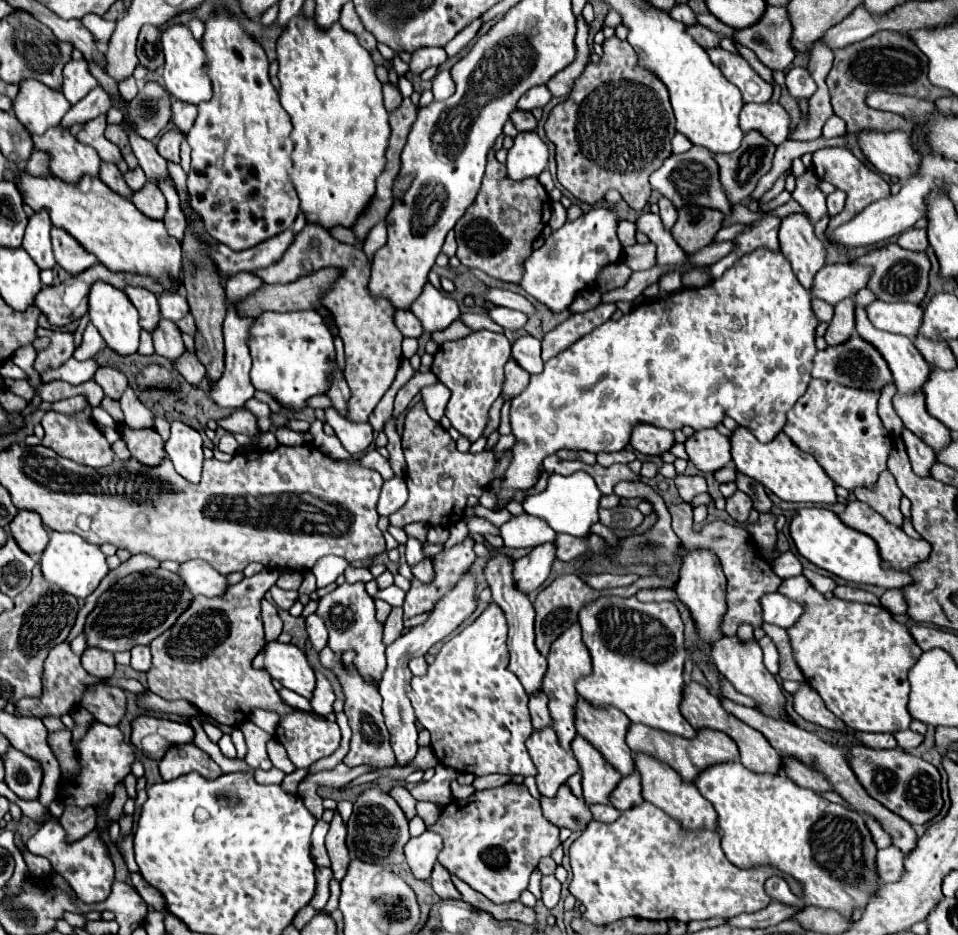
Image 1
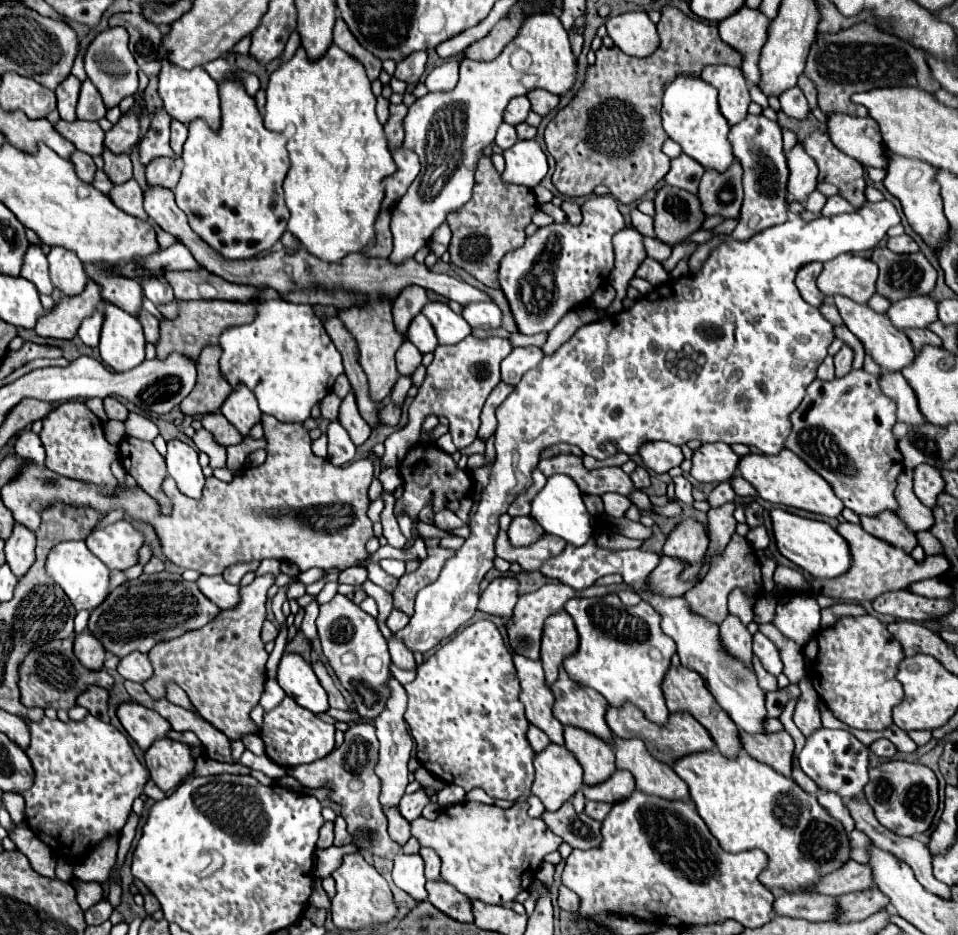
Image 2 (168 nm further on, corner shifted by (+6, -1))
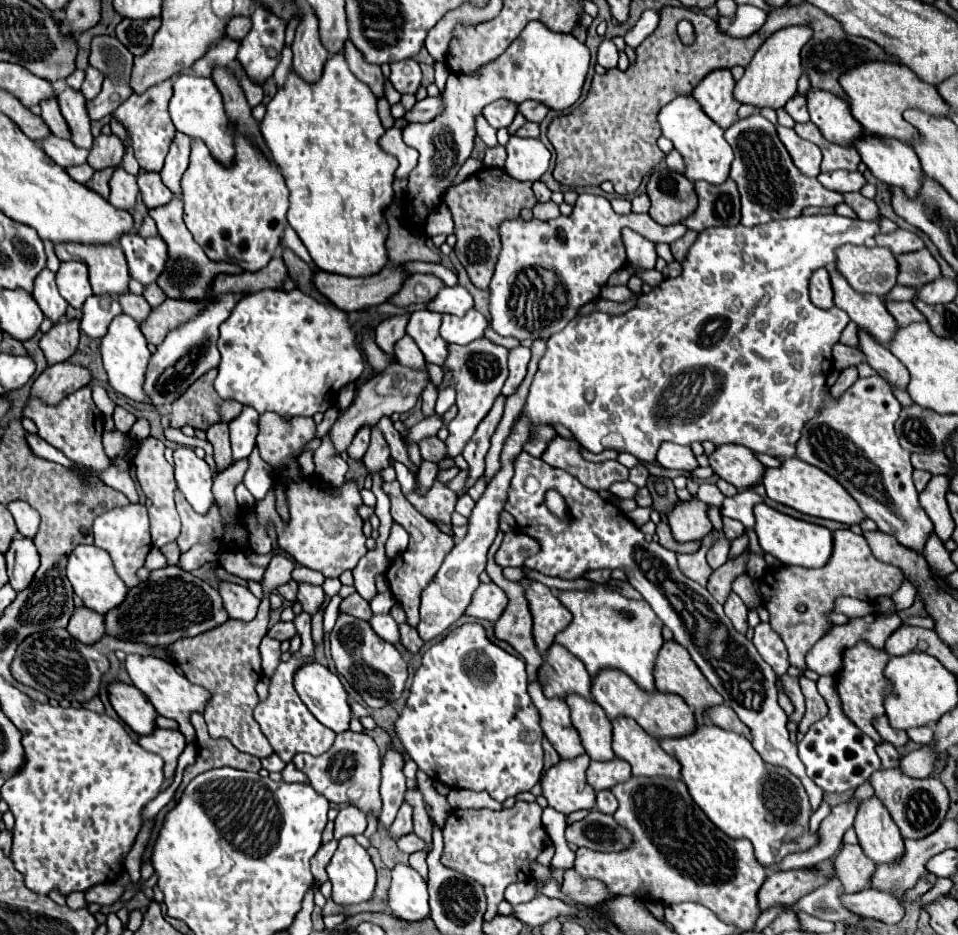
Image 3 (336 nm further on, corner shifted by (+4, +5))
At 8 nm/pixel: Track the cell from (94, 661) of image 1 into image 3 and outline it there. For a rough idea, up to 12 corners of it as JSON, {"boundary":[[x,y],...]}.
{"boundary":[[86,606],[74,608],[68,632],[80,642],[104,634],[104,616]]}

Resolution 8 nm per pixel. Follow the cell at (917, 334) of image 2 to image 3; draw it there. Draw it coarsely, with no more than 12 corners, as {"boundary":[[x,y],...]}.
{"boundary":[[886,300],[898,326],[926,320],[912,302]]}

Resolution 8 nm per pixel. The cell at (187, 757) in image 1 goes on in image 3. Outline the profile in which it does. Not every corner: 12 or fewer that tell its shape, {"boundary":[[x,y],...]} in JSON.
{"boundary":[[154,728],[138,744],[162,756],[164,776],[172,778],[184,736]]}

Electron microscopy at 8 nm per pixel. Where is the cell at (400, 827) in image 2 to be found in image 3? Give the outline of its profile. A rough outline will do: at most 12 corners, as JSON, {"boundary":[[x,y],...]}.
{"boundary":[[416,834],[398,840],[398,848],[406,854],[426,850],[424,840]]}

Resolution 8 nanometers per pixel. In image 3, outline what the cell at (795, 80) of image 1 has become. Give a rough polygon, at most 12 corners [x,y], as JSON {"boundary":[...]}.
{"boundary":[[794,96],[784,106],[794,122],[808,122],[806,98]]}

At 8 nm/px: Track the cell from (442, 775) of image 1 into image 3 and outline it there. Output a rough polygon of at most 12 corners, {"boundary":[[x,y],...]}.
{"boundary":[[400,806],[388,834],[398,840],[412,832],[412,808]]}

